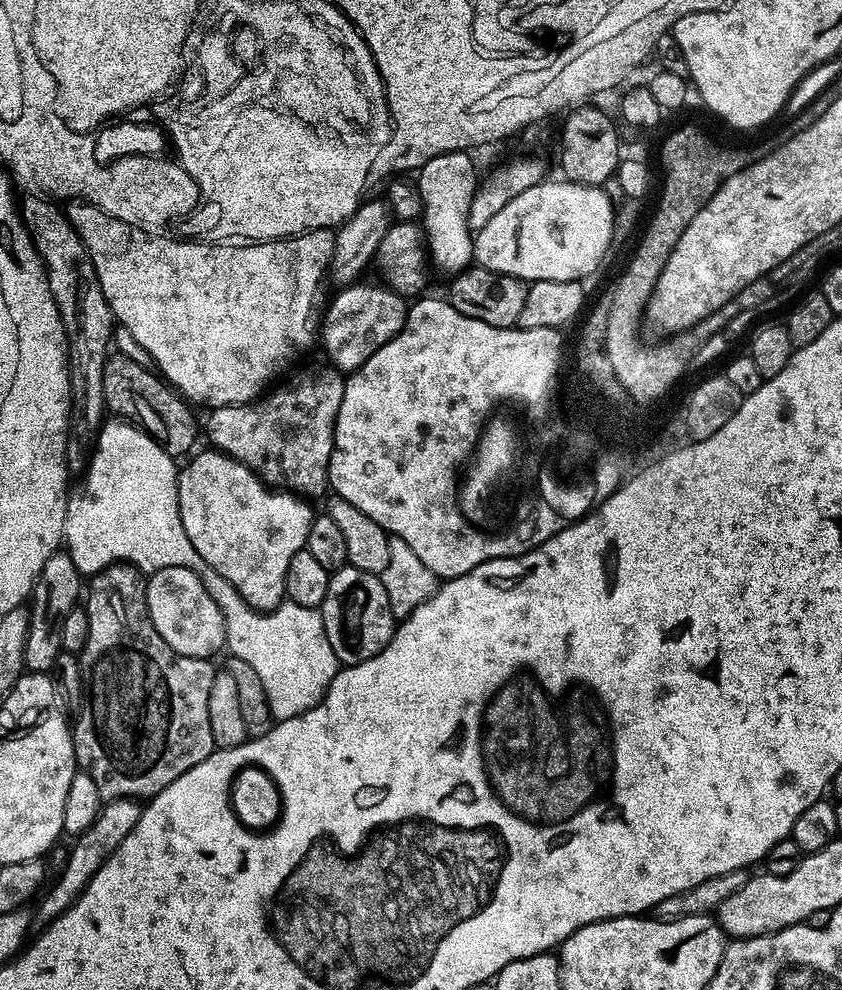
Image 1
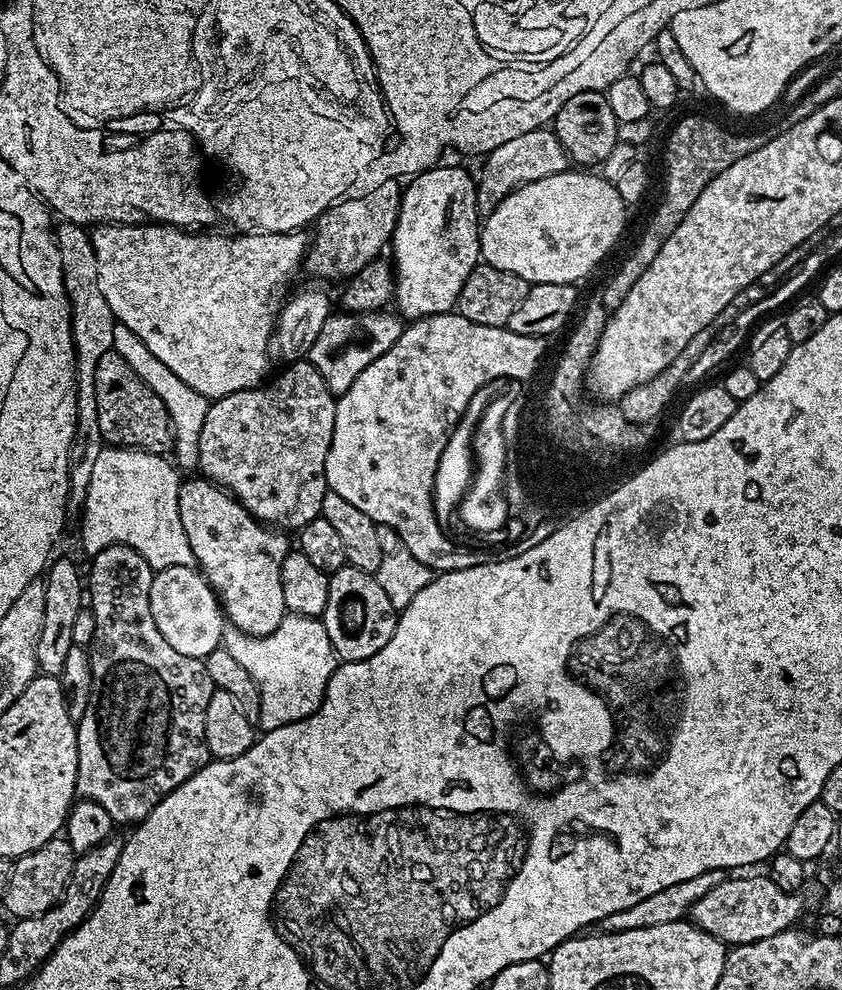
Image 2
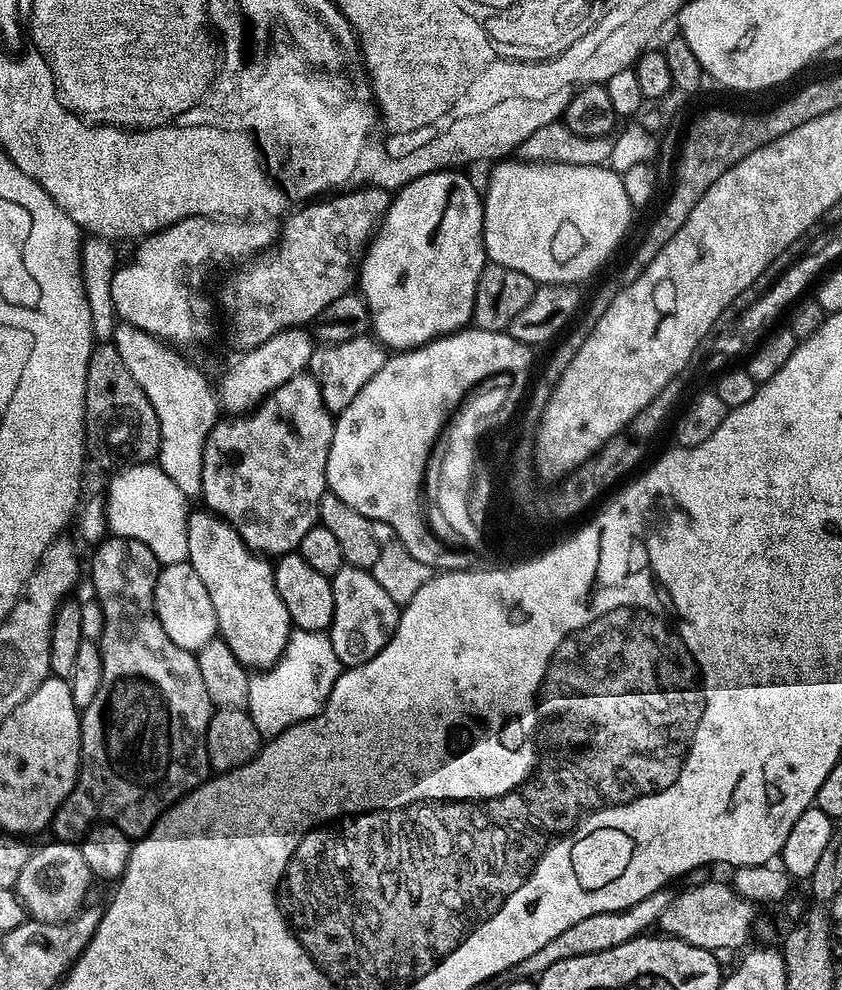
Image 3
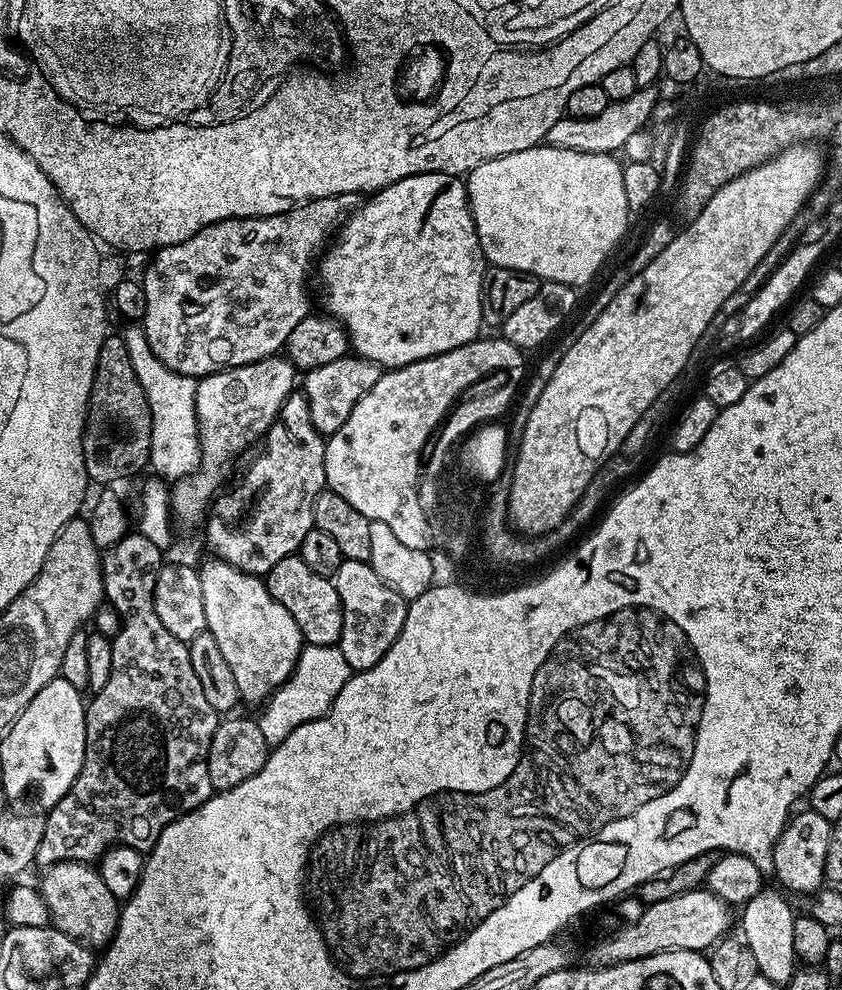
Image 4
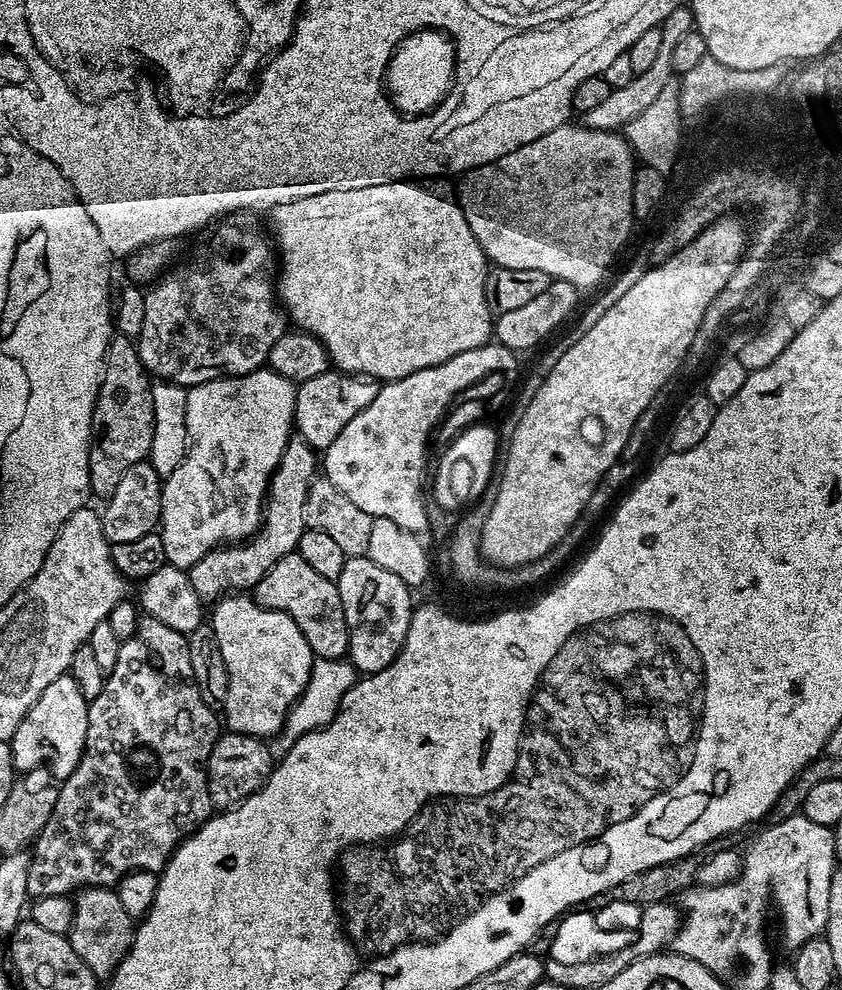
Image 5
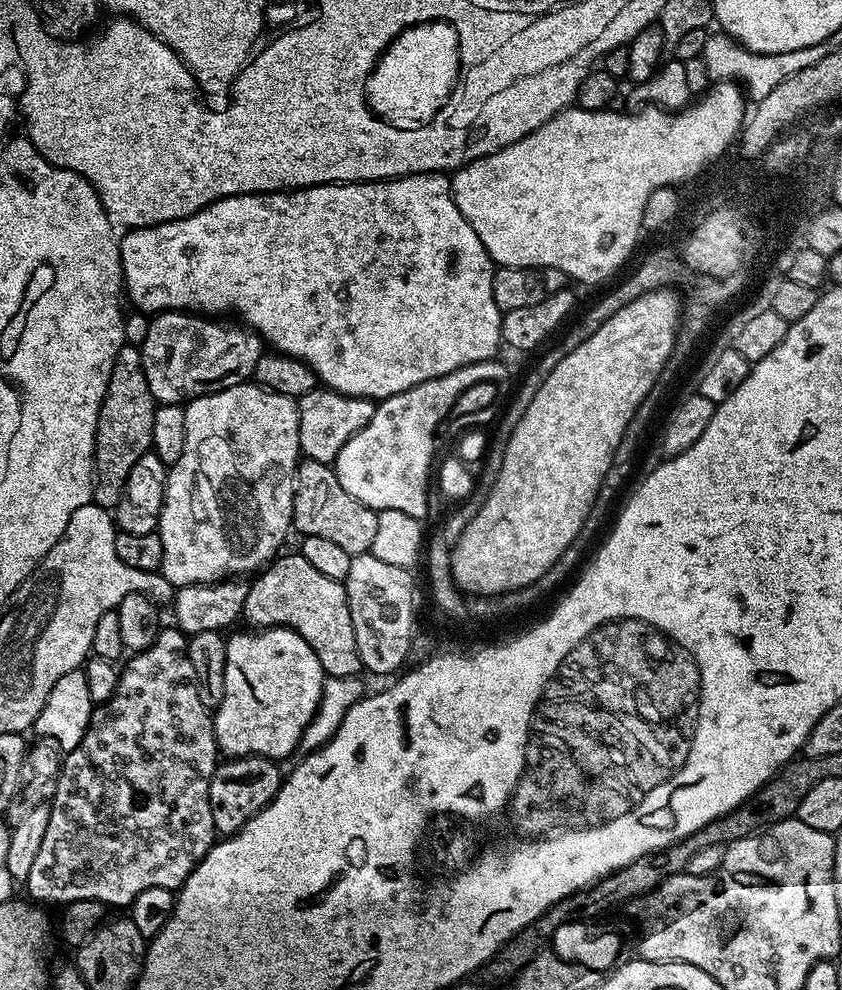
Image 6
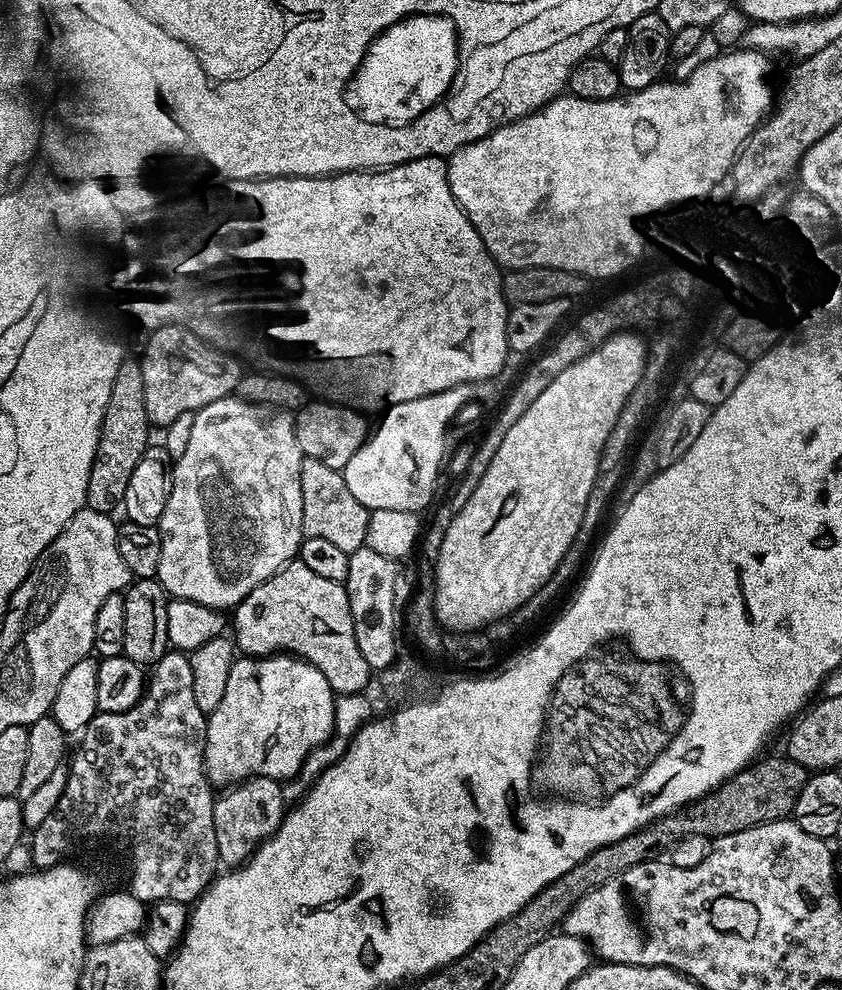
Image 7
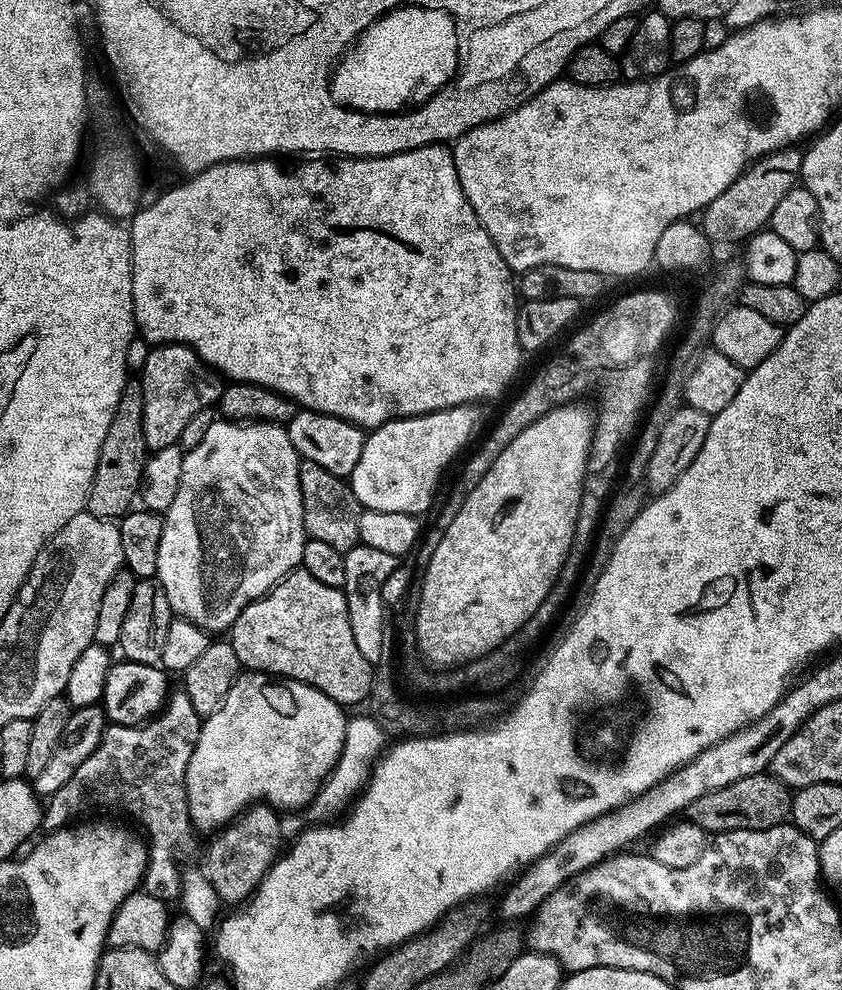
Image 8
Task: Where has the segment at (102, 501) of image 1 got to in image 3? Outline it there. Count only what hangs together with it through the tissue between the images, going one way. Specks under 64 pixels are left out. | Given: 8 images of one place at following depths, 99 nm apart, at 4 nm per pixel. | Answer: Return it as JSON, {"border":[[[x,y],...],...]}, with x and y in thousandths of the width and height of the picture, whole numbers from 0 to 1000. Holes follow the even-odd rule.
{"border":[[[184,468],[152,469],[129,487],[125,500],[127,536],[135,541],[164,543],[192,572],[222,567],[226,516],[217,495],[195,477]],[[352,634],[342,642],[340,655],[330,665],[330,669],[322,675],[304,677],[295,684],[297,701],[295,702],[295,724],[306,733],[306,741],[311,745],[322,745],[335,741],[344,733],[360,727],[373,725],[392,705],[392,697],[397,697],[397,689],[404,684],[406,672],[401,661],[397,661],[394,643],[388,637],[369,638]]]}

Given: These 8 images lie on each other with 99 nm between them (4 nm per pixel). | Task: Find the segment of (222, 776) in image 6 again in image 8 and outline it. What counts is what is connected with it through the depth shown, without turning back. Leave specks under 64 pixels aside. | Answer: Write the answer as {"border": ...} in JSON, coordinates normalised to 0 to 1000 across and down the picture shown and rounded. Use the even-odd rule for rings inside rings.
{"border":[[[312,810],[300,812],[298,816],[291,816],[274,832],[255,841],[257,849],[247,857],[245,884],[267,914],[285,915],[298,909],[334,864],[333,852],[337,848],[337,840],[328,824],[331,824],[329,817],[323,813]]]}

